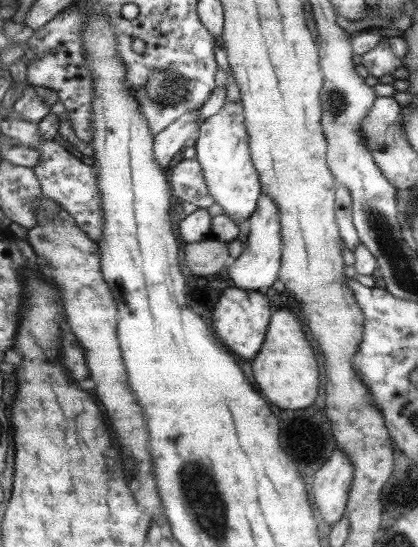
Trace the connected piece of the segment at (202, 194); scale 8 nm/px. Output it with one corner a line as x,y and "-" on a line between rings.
184,158
171,169
168,176
171,189
174,189
174,195
181,203
191,203
201,209
208,209
215,204
213,197
208,193
201,165
196,158

